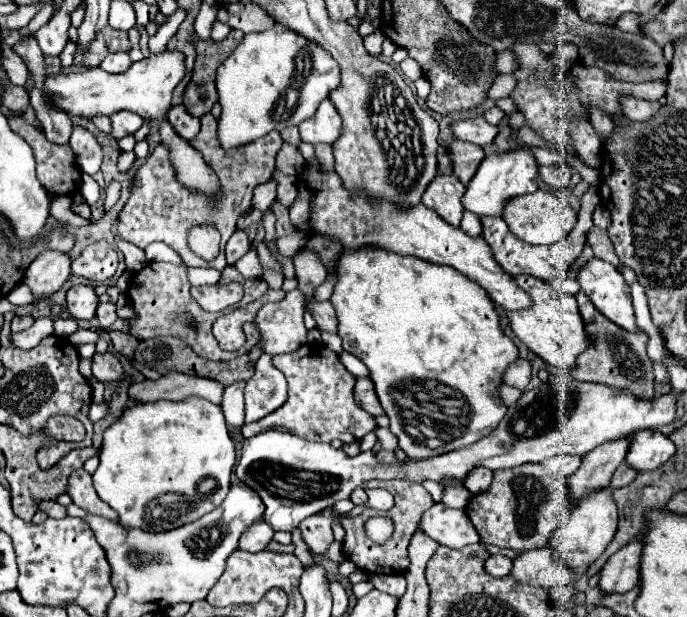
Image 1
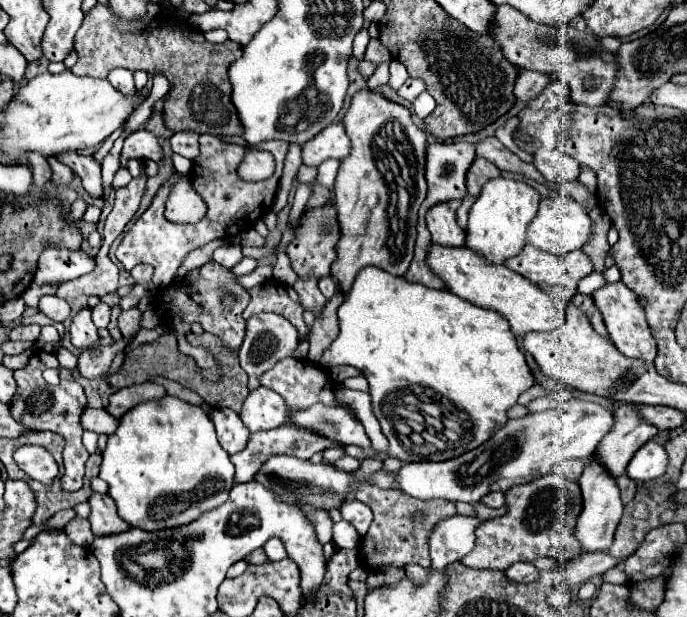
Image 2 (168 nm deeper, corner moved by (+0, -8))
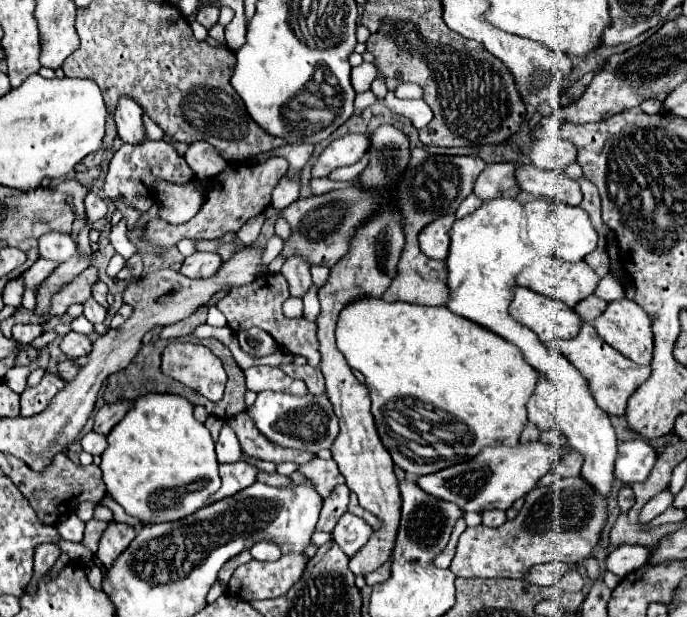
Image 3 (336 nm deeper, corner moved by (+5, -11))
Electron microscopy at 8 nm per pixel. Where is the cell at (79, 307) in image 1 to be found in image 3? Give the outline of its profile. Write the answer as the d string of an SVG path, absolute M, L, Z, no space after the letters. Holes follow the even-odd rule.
M75 331L67 333L61 341L61 351L69 357L69 359L79 359L91 353L91 339L87 339L85 335L79 335Z

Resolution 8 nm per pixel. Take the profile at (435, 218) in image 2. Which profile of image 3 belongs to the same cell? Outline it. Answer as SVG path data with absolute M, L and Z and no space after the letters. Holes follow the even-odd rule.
M445 215L443 219L435 219L419 233L421 249L431 259L445 259L449 253L449 231L455 221L455 215Z

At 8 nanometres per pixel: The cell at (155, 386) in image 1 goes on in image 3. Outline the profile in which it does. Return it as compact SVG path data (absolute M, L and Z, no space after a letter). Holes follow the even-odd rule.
M117 401L117 403L111 403L111 405L103 405L95 415L93 431L101 433L101 435L109 435L109 431L125 417L131 403L133 401Z

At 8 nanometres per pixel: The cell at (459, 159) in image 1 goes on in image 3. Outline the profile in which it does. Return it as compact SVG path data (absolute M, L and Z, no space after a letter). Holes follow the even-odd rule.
M493 163L483 169L479 179L475 181L475 195L481 199L495 197L517 197L521 187L515 177L515 163Z

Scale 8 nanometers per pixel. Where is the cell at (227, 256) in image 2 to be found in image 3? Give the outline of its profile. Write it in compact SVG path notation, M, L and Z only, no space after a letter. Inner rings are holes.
M193 253L191 257L185 259L181 273L191 277L191 279L201 279L201 277L211 277L221 265L221 257L217 253Z

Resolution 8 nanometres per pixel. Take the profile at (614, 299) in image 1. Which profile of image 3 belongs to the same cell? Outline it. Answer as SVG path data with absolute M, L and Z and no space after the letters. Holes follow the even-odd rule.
M621 299L621 301L611 301L607 311L603 315L599 315L593 321L593 327L597 329L597 333L613 347L617 349L621 355L625 355L627 359L635 361L637 365L649 365L653 359L653 329L651 329L651 317L647 315L645 309L641 309L639 305L635 305L629 299Z

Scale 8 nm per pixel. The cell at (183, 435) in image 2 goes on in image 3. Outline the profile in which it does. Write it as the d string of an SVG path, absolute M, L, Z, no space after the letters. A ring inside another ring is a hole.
M147 393L147 395L137 397L133 403L135 403L135 405L127 411L127 415L123 417L123 421L117 423L117 425L111 429L111 433L107 435L107 443L109 443L109 445L107 445L105 453L101 455L101 465L99 465L99 467L101 467L101 471L103 471L103 481L105 481L107 493L109 493L129 515L133 515L133 517L137 517L137 519L143 519L145 525L183 519L183 517L195 513L197 509L201 509L201 507L205 505L207 497L211 497L211 495L221 487L221 479L219 479L219 471L217 471L219 463L217 463L215 443L213 443L213 439L211 439L211 433L209 433L209 429L207 429L203 423L199 423L199 421L195 419L195 415L193 415L193 409L195 409L193 403L189 403L189 401L187 401L185 397L181 397L181 395L173 395L173 393Z

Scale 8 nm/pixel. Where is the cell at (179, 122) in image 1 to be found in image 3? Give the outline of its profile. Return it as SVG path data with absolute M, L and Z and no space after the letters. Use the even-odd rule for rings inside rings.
M203 141L189 145L185 153L185 161L193 169L199 181L213 179L219 173L223 173L227 167L227 161L209 143L203 143Z

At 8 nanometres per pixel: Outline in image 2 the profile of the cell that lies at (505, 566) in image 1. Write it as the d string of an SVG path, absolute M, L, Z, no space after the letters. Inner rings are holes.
M516 562L506 570L506 578L512 582L534 582L538 570L530 562Z

